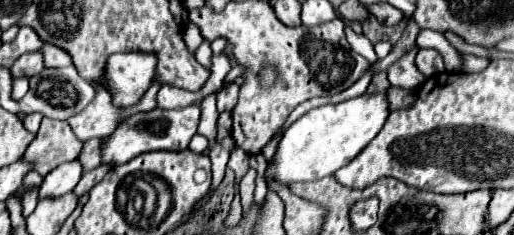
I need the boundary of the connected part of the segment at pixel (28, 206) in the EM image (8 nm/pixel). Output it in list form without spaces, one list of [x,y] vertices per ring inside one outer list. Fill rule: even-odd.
[[[33,187],[32,189],[25,192],[22,204],[22,215],[24,218],[28,217],[37,205],[38,199],[38,187]]]

